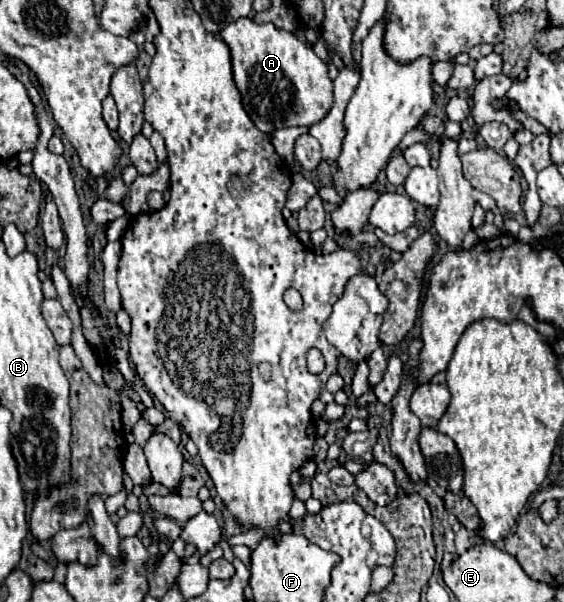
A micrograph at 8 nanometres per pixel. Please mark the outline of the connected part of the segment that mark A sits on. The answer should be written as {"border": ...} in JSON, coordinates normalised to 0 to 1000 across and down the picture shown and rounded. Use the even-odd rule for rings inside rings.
{"border":[[[445,30],[420,33],[392,50],[395,70],[410,83],[410,113],[420,150],[427,153],[427,169],[449,206],[470,219],[484,223],[488,216],[512,213],[512,209],[559,209],[566,199],[580,193],[590,176],[590,136],[580,123],[580,106],[555,86],[555,80],[516,53],[491,50],[484,40],[449,40]]]}

